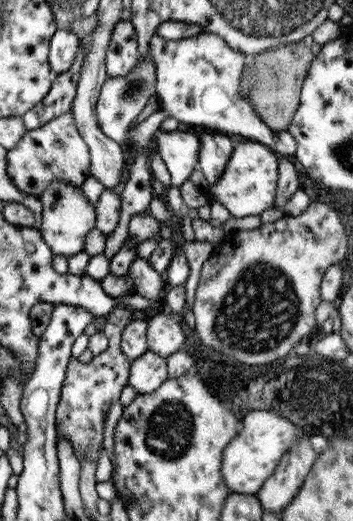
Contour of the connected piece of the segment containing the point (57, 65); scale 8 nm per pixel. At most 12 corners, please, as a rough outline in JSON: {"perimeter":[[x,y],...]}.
{"perimeter":[[57,30],[49,41],[52,75],[68,71],[80,39]]}

